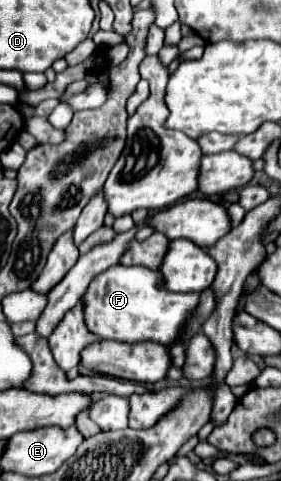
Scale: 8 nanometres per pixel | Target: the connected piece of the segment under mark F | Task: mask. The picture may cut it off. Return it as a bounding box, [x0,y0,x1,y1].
[85,266,201,346]

